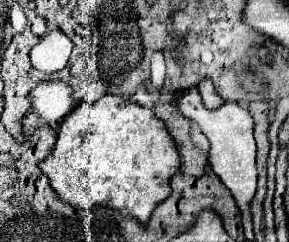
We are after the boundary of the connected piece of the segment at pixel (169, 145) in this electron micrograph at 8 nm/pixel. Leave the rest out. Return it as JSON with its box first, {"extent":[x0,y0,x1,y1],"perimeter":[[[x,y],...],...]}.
{"extent":[41,95,181,225],"perimeter":[[[105,95],[95,103],[81,103],[81,109],[71,111],[71,115],[67,115],[59,125],[53,153],[41,163],[41,169],[49,177],[49,183],[61,201],[77,209],[91,209],[95,205],[125,209],[143,225],[149,221],[153,209],[169,197],[169,181],[179,167],[181,157],[177,145],[163,121],[151,109],[141,107],[129,97],[121,95]]]}

